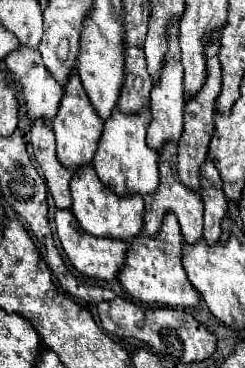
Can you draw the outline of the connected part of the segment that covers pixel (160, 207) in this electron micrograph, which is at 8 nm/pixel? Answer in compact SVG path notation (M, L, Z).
M167 141L159 151L159 189L151 195L145 195L145 233L155 235L161 227L161 219L167 211L173 211L179 219L183 239L187 243L195 243L201 239L201 225L203 225L203 201L197 191L185 187L177 181L177 143Z

